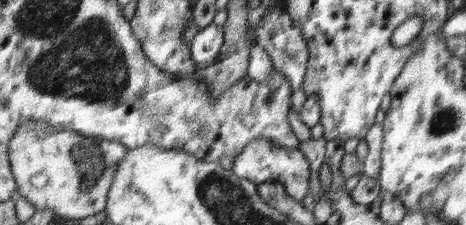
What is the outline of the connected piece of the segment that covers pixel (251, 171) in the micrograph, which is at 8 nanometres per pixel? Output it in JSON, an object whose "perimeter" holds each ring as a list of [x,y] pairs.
{"perimeter":[[[263,137],[249,141],[233,159],[232,171],[242,179],[252,180],[256,184],[261,182],[279,182],[285,185],[287,194],[295,197],[300,203],[311,205],[313,197],[313,179],[310,176],[310,164],[299,149],[284,149],[279,145],[272,145]]]}

